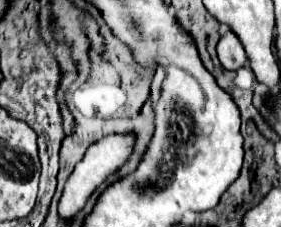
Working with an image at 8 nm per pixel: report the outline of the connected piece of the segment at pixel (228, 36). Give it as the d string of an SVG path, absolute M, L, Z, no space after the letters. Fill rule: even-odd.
M227 31L221 41L217 43L217 55L219 55L219 61L221 65L227 69L227 71L237 71L241 69L247 59L245 59L245 51L241 47L241 41L231 33Z

